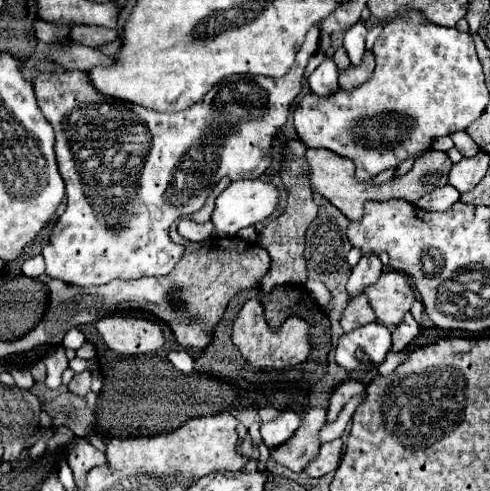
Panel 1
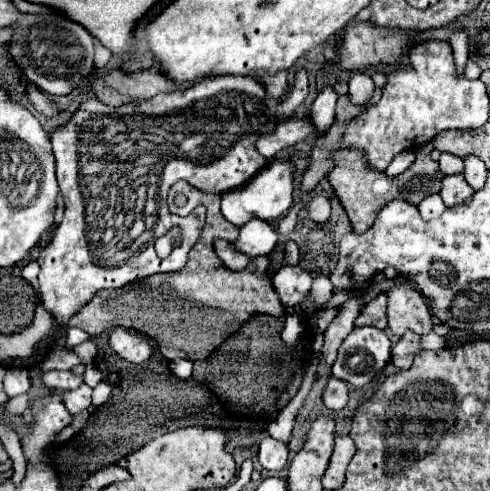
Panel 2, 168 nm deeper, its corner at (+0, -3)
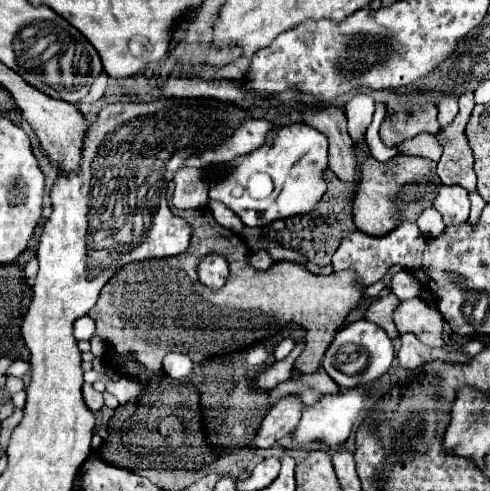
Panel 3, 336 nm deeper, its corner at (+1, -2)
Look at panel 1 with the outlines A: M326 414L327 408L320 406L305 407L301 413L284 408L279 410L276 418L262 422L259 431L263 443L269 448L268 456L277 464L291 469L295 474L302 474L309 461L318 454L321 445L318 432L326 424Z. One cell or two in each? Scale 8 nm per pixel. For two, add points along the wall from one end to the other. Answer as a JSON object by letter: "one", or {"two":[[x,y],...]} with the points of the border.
{"A":{"two":[[301,413],[300,423],[293,433],[280,444],[269,448]]}}

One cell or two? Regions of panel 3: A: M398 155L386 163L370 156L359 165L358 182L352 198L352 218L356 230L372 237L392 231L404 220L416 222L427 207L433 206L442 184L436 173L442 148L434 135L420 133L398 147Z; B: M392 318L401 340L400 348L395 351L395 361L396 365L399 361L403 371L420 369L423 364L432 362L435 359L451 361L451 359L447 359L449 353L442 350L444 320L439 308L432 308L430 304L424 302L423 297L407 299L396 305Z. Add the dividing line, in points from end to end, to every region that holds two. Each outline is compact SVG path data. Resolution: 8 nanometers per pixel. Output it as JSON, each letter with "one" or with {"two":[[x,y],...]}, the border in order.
{"A":{"two":[[398,154],[424,156],[436,162]]},"B":{"two":[[399,336],[405,332],[412,332],[424,344],[441,348]]}}

